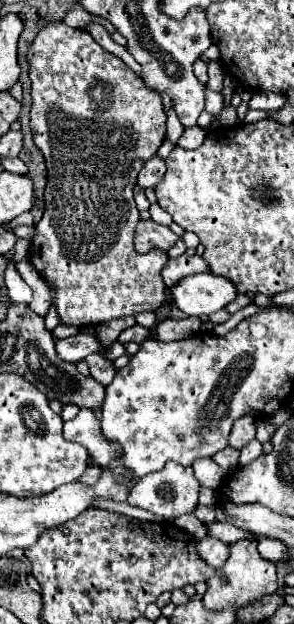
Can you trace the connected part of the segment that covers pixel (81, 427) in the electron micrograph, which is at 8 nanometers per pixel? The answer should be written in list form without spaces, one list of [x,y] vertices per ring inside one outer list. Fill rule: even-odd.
[[[81,410],[73,420],[63,424],[63,436],[69,442],[77,442],[87,448],[95,464],[105,466],[117,456],[121,456],[121,446],[113,440],[107,440],[101,432],[101,422],[93,412]]]

